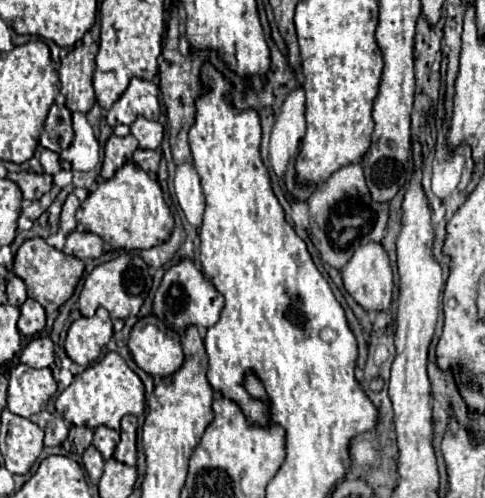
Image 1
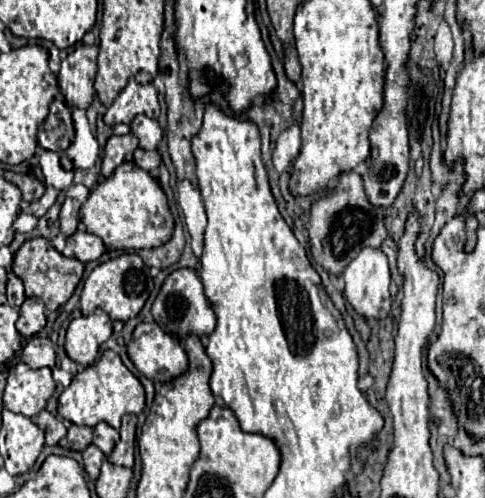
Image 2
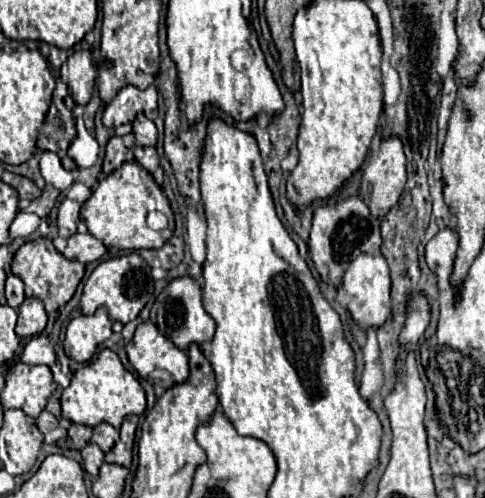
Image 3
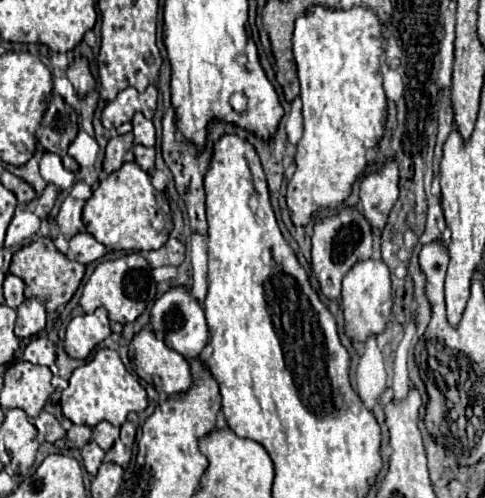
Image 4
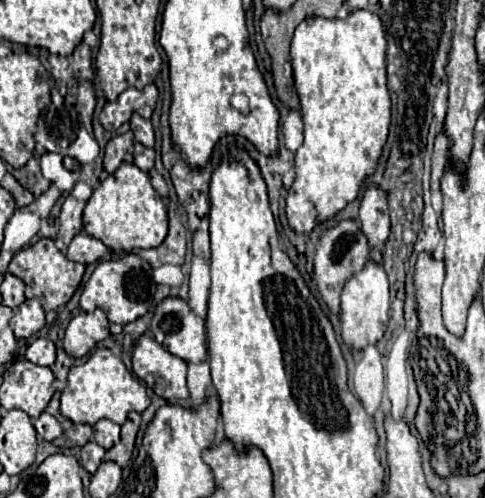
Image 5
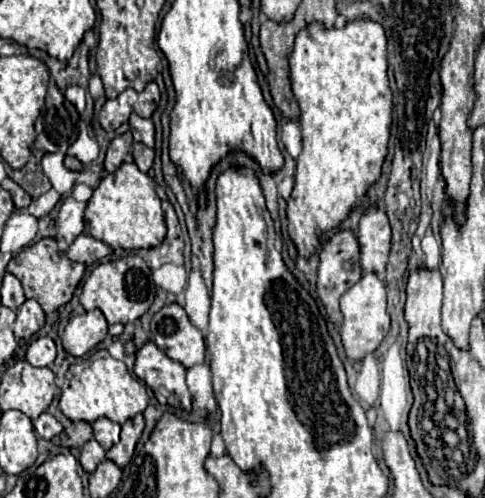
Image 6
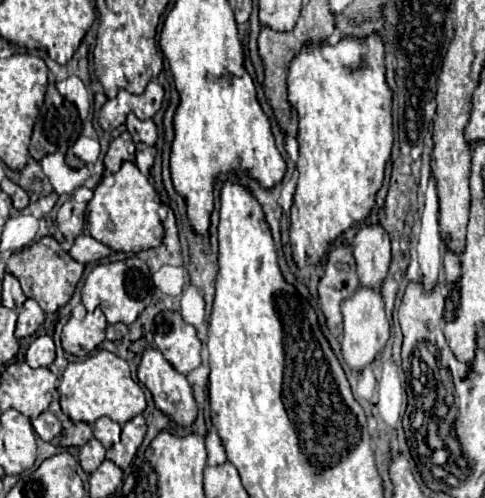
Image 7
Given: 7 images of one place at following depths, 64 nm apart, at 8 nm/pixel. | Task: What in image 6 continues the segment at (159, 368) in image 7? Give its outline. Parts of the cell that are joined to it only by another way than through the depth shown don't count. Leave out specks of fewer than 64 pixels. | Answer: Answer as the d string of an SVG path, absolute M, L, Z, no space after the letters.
M154 342L138 350L134 374L146 382L162 406L180 408L186 414L192 412L192 396L186 386L184 366L170 360Z

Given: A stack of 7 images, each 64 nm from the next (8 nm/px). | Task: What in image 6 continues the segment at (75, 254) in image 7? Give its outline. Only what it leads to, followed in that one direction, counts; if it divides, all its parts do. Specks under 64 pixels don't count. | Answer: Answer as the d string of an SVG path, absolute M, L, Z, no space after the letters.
M80 234L80 236L72 242L72 246L68 248L66 254L68 254L68 258L74 260L74 262L94 264L94 262L102 260L104 256L108 256L108 254L110 254L110 248L108 248L104 242L92 238L90 234Z

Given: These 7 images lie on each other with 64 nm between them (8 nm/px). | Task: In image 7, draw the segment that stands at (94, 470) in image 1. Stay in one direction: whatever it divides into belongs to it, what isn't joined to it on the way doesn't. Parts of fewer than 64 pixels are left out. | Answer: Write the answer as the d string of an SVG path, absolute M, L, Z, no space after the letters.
M96 438L86 442L80 448L80 466L84 468L84 472L94 472L104 462L104 454L106 454L106 450Z

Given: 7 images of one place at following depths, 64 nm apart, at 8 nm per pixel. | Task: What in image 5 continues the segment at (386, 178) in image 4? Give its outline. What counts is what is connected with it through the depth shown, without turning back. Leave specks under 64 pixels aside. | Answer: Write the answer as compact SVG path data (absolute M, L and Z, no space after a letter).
M368 188L360 206L360 228L368 240L370 254L384 256L386 240L390 234L390 216L386 194L378 188Z

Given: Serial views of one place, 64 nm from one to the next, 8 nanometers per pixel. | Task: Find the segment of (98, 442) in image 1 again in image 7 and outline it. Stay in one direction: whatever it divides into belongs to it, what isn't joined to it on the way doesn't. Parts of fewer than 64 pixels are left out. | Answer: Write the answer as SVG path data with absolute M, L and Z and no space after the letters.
M102 416L94 422L94 436L104 444L104 448L110 448L120 440L120 424L110 420L108 416Z

